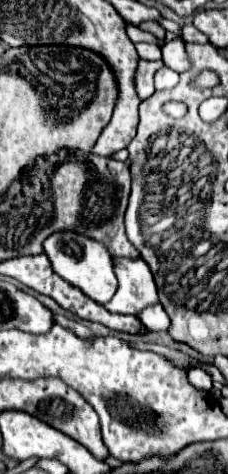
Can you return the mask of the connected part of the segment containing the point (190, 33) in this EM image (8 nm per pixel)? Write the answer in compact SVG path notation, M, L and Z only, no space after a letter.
M184 25L182 27L182 37L185 42L206 44L208 39L206 35L202 35L202 31L198 31L194 25Z

